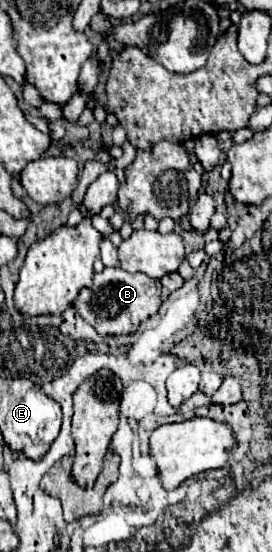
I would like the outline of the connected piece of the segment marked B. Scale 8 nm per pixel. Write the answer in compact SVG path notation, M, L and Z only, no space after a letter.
M106 267L102 273L94 275L90 289L80 291L74 305L82 319L98 329L100 335L130 335L146 317L158 313L162 303L160 289L160 281L144 273L128 273L122 267Z

